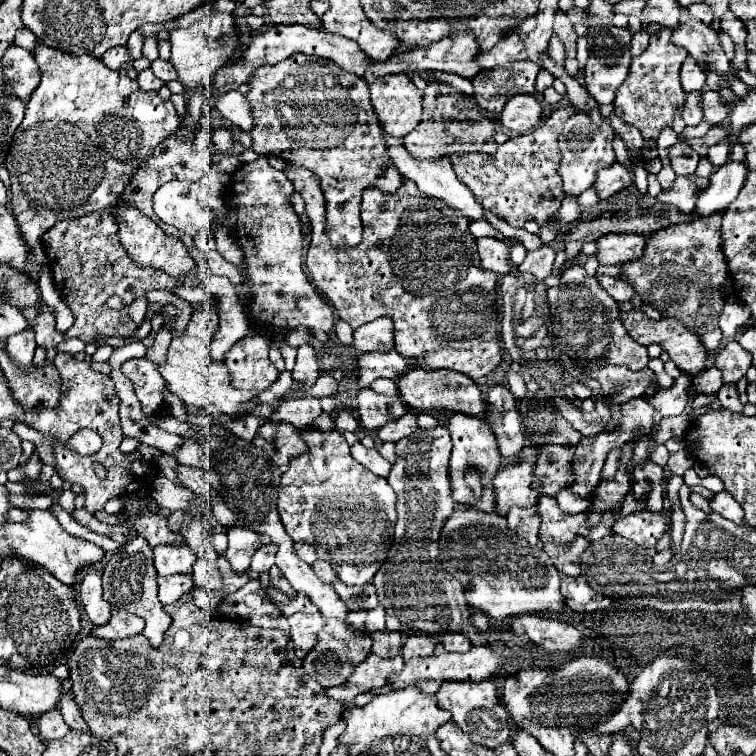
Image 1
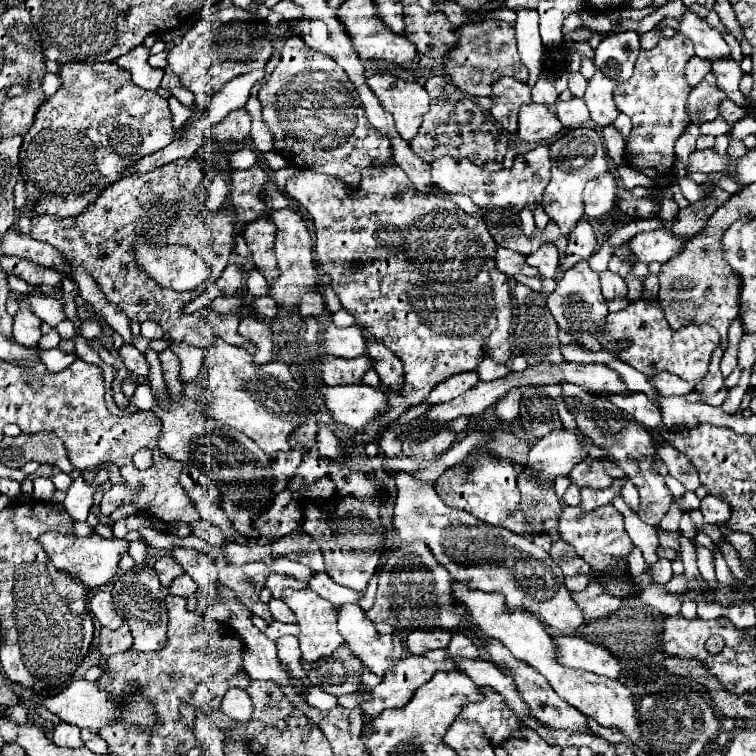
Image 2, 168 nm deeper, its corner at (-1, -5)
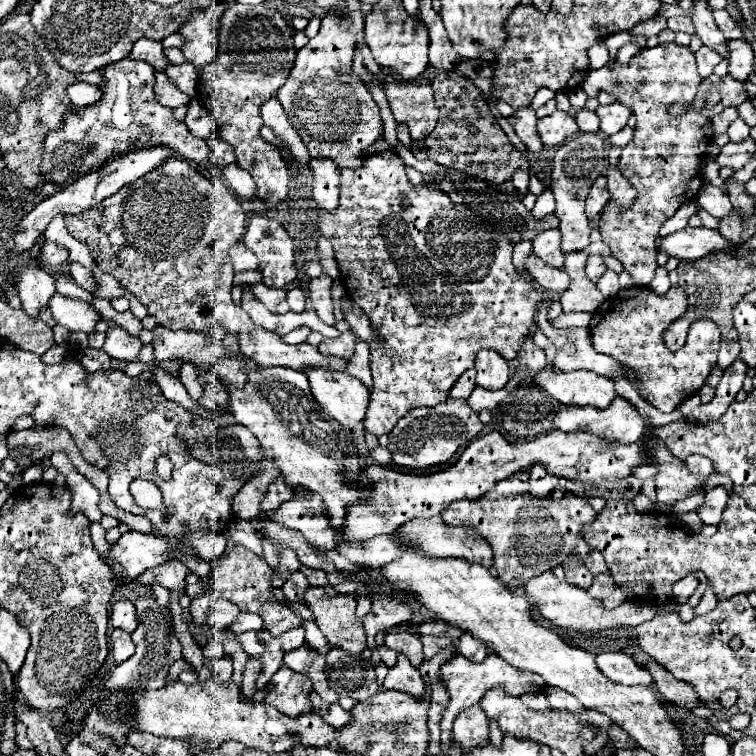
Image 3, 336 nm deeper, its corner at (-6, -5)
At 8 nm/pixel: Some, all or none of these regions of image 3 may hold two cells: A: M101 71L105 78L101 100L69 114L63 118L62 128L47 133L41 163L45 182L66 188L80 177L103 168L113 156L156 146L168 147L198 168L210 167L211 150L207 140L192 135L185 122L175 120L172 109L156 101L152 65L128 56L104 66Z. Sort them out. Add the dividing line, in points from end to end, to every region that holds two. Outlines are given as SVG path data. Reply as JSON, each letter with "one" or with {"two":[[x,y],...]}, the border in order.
{"A":"one"}

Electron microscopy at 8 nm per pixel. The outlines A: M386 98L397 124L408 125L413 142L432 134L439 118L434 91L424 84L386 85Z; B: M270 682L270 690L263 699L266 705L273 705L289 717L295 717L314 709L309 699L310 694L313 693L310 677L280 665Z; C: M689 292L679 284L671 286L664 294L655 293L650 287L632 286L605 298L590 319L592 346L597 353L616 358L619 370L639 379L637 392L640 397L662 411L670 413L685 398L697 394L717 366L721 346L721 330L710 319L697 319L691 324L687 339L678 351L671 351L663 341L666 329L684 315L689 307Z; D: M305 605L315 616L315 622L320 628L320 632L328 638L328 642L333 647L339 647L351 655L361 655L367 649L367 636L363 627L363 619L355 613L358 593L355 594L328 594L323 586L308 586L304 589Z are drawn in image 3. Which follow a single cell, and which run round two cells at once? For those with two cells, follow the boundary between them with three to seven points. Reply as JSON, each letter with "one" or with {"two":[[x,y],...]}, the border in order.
{"A":"one","B":"one","C":"one","D":"one"}

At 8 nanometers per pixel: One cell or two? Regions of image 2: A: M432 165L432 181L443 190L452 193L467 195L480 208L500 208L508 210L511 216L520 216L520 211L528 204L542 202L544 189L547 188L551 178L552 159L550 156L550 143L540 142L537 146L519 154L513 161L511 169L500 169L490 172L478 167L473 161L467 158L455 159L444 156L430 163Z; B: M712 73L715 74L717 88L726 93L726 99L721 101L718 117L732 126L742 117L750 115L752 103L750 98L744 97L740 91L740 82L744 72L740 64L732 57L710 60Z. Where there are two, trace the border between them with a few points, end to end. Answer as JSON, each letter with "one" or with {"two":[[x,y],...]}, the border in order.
{"A":"one","B":{"two":[[726,98],[745,107],[749,111]]}}

